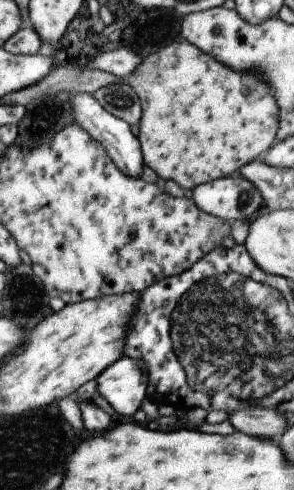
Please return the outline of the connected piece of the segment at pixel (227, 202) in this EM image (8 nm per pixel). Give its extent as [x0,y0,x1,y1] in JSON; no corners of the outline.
[191,174,264,222]

